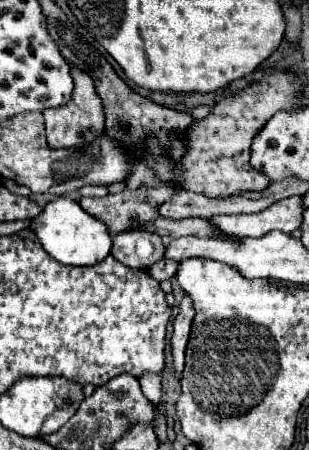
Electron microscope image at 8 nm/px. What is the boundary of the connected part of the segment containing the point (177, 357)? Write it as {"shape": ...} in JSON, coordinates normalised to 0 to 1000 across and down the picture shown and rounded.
{"shape":[[[608,658],[589,662],[583,680],[576,680],[576,702],[563,707],[563,729],[557,729],[557,747],[550,747],[550,782],[563,796],[563,831],[570,840],[583,840],[589,818],[595,818],[595,778],[602,778],[602,760],[608,760],[608,742],[615,742],[615,720],[628,711],[628,684],[621,684],[621,667]]]}

